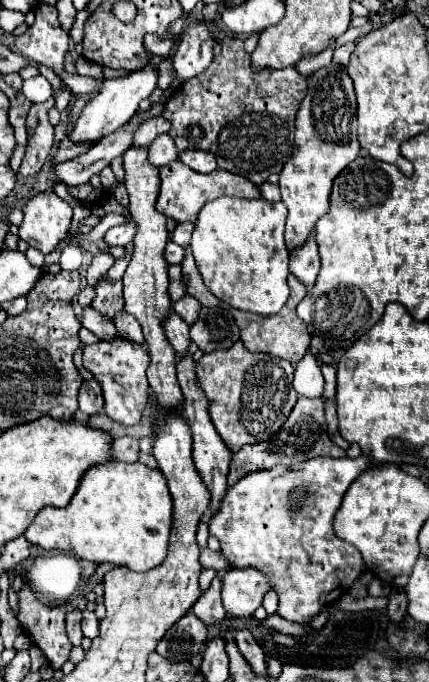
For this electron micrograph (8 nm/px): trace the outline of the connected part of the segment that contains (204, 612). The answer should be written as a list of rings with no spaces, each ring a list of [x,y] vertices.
[[[214,577],[210,589],[194,603],[190,611],[196,613],[196,617],[208,625],[216,625],[226,619],[226,611],[220,603],[220,577]]]

